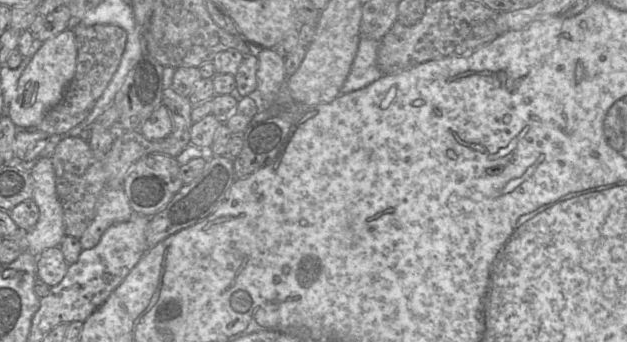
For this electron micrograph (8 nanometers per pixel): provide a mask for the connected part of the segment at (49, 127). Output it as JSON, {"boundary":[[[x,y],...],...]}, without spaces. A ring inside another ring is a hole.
{"boundary":[[[77,25],[73,29],[76,40],[76,70],[62,100],[50,110],[42,122],[28,131],[43,131],[50,135],[63,134],[85,120],[116,72],[126,45],[126,32],[117,25]]]}

